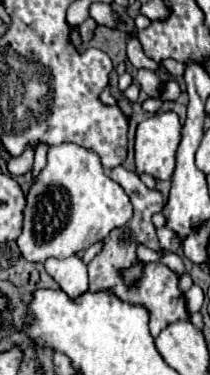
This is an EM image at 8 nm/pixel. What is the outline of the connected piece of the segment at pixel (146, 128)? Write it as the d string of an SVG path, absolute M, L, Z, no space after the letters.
M156 113L144 119L136 129L136 173L148 173L154 179L172 179L180 141L182 123L176 113Z

